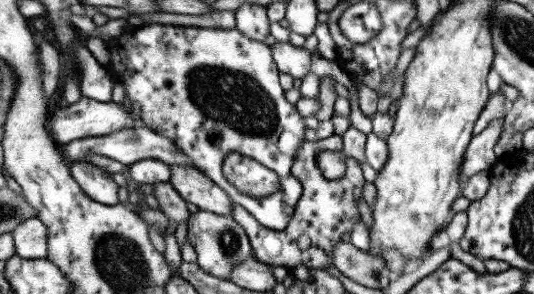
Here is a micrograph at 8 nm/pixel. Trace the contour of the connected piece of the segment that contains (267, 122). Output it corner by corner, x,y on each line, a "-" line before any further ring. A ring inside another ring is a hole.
144,24
143,26
140,26
139,28
136,28
136,30
133,31
133,33
125,33
125,35
119,35
116,39
112,40
113,43
119,44
119,49
121,49
121,52
119,52
118,56
114,56
112,58
112,61
109,63
110,65
110,73
114,76
117,83
119,83
124,91
124,98
123,103
128,107
129,110
131,110
131,105
133,103
136,103
139,105
139,116
141,121
143,122
143,125
147,127
150,131
153,131
154,133
157,133
158,135
161,135
161,137
165,137
168,140
171,140
171,143
175,145
175,149
179,149
179,153
183,153
185,157
189,161
191,161
191,166
195,167
199,172
204,173
205,176
207,176
215,185
218,185
223,191
229,196
229,199
231,199
232,202
238,203
243,209
247,210
247,213
250,213
252,218
257,221
263,229
267,229
268,231
280,231
283,230
287,223
290,221
291,215
294,210
294,205
296,204
296,201
298,200
298,197
301,193
301,186
300,183
292,176
290,175
290,168
291,164
293,164
293,158
295,158
295,154
297,154
297,146
301,146
301,141
304,140
303,138
303,118
299,116
299,113
297,112
297,109
294,107
293,104
288,103
285,100
283,89
281,89
281,86
278,83
278,69
275,67
274,61
271,57
270,47
268,45
263,44
261,41
253,41
252,39
249,39
248,37
245,37
242,33
239,33
238,29
231,28
227,30
223,30
222,28
200,28
200,27
193,27
193,26
173,26
171,24
-
231,153
237,153
239,156
242,157
249,157
252,161
257,161
260,165
263,165
264,167
267,167
268,169
271,169
271,171
275,172
277,176
279,176
279,189
275,191
275,193
269,193
267,197
260,197
260,198
253,198
249,197
247,194
239,193
238,189
235,189
231,184
228,183
228,181
223,177
222,171
221,171
221,165
223,162
223,159
226,156
229,156

